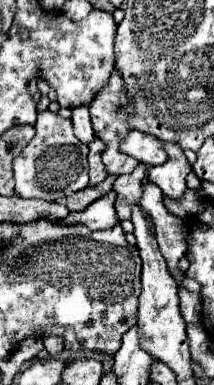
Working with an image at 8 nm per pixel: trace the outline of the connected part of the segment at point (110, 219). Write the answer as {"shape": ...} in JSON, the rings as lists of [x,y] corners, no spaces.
{"shape":[[[111,190],[91,206],[87,206],[81,212],[71,212],[65,220],[65,224],[85,224],[91,230],[109,230],[115,224],[119,224],[119,218],[115,214],[115,198],[117,194]]]}

